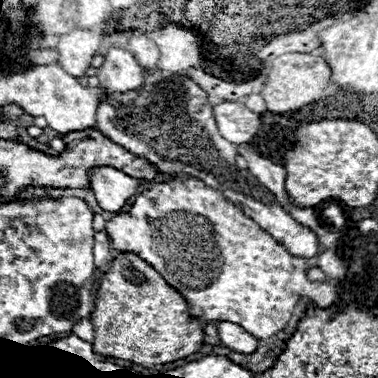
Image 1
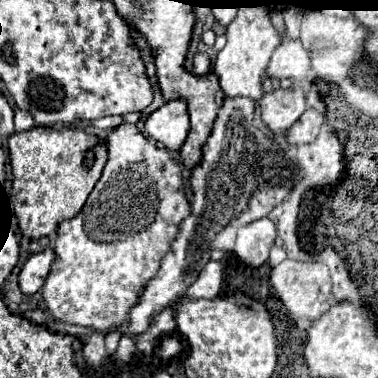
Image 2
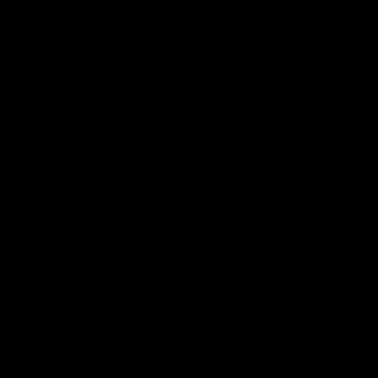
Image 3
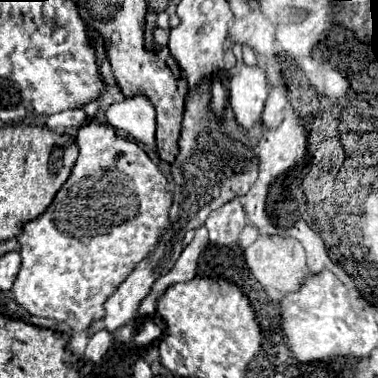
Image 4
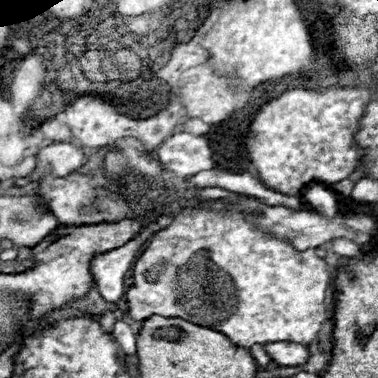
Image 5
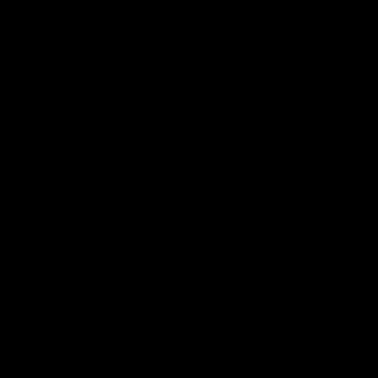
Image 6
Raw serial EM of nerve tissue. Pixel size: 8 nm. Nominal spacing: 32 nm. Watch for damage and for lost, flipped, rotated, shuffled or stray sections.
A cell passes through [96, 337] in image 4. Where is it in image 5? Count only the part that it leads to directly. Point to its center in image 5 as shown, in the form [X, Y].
[348, 249]

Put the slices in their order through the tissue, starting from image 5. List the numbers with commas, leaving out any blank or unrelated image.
5, 4, 1, 2

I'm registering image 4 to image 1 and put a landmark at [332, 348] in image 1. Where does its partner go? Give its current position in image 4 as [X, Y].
[36, 371]

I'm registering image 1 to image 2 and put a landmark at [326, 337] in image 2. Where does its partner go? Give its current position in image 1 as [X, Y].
[357, 63]

